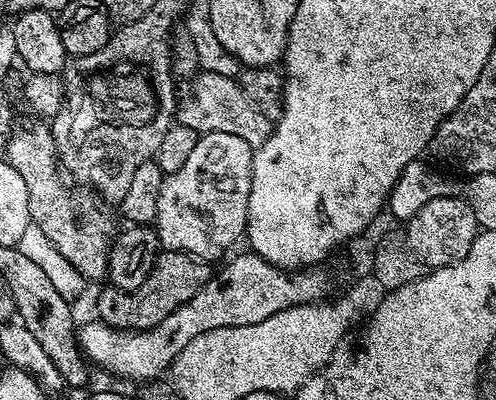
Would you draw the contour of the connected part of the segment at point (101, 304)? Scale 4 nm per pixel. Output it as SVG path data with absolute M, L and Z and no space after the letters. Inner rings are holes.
M161 251L157 256L146 282L133 292L123 292L111 286L104 286L100 297L96 300L95 314L110 327L122 331L144 331L158 325L162 318L167 318L183 303L190 302L194 294L206 286L214 275L213 269L205 261L197 260L195 256L185 252Z

